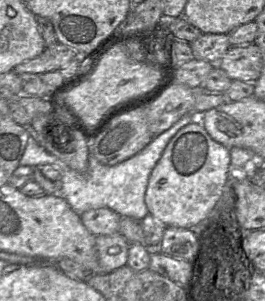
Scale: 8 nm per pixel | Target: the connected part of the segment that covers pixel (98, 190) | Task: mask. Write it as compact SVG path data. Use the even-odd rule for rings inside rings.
M191 113L184 115L168 130L157 137L154 137L142 151L113 166L101 164L89 154L88 170L83 174L70 169L55 156L49 154L32 136L30 136L21 157L20 166L35 167L45 164L54 164L53 166L58 166L62 177L60 195L80 216L84 212L92 209L108 208L121 217L130 217L142 221L149 214L145 204L145 193L150 174L161 158L162 153L171 138L181 128L190 123L199 123L197 115L192 115Z

